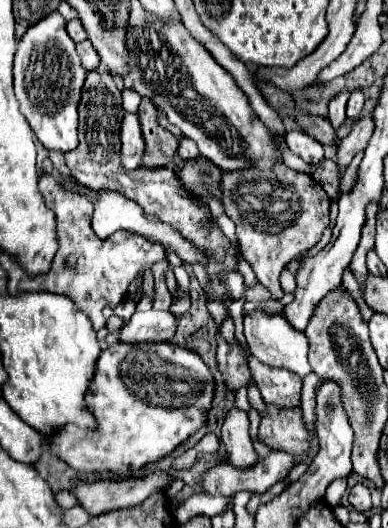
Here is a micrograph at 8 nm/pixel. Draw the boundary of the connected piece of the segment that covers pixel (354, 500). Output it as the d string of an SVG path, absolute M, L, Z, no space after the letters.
M356 483L356 485L352 487L352 491L350 491L348 501L350 501L350 503L354 505L354 509L358 509L358 511L366 511L366 509L370 509L370 507L372 507L370 489L368 489L366 485L362 485L362 483Z

